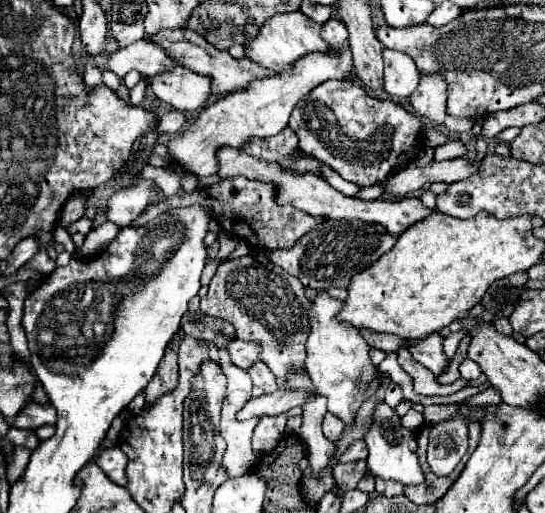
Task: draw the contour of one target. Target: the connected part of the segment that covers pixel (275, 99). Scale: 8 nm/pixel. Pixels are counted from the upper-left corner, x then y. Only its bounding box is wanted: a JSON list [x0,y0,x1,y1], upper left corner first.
[167,46,353,176]

